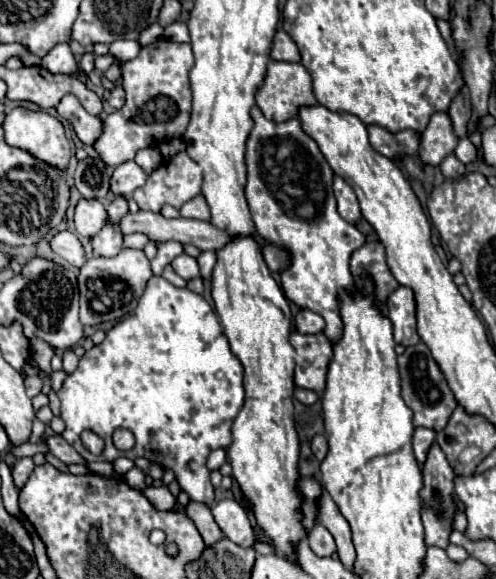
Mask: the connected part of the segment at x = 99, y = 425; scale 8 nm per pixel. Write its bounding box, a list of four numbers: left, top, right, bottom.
[61,276,243,506]

